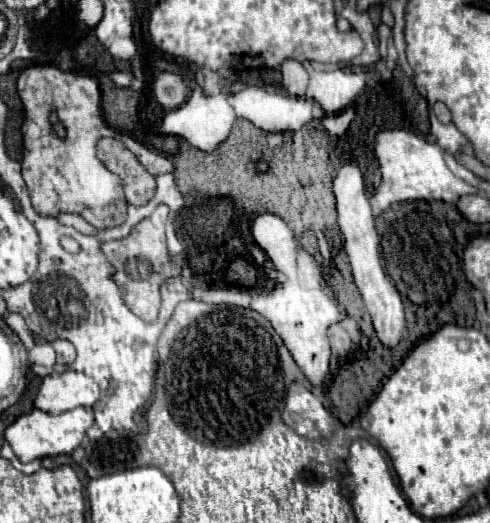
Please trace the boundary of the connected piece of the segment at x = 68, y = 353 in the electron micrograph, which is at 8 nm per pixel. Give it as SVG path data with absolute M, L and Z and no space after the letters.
M56 339L56 341L52 341L50 345L52 345L54 351L56 351L56 361L58 361L58 363L68 365L68 367L74 363L74 359L76 359L76 349L74 349L72 343L68 343L66 339Z

